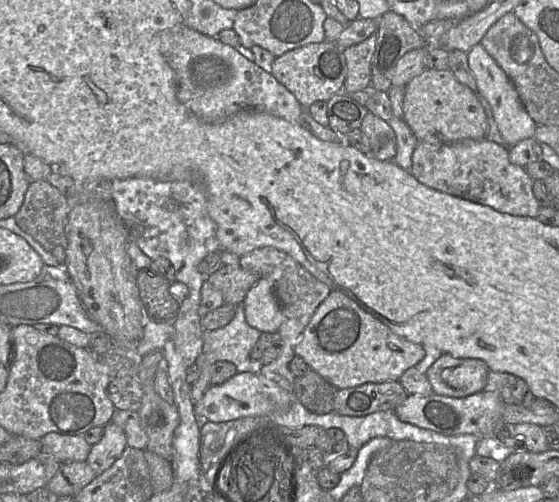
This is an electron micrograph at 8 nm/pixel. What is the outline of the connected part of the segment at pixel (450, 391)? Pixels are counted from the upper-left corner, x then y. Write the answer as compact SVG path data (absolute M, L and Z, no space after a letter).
M443 353L426 372L433 393L454 398L483 391L489 374L480 359L454 358Z

